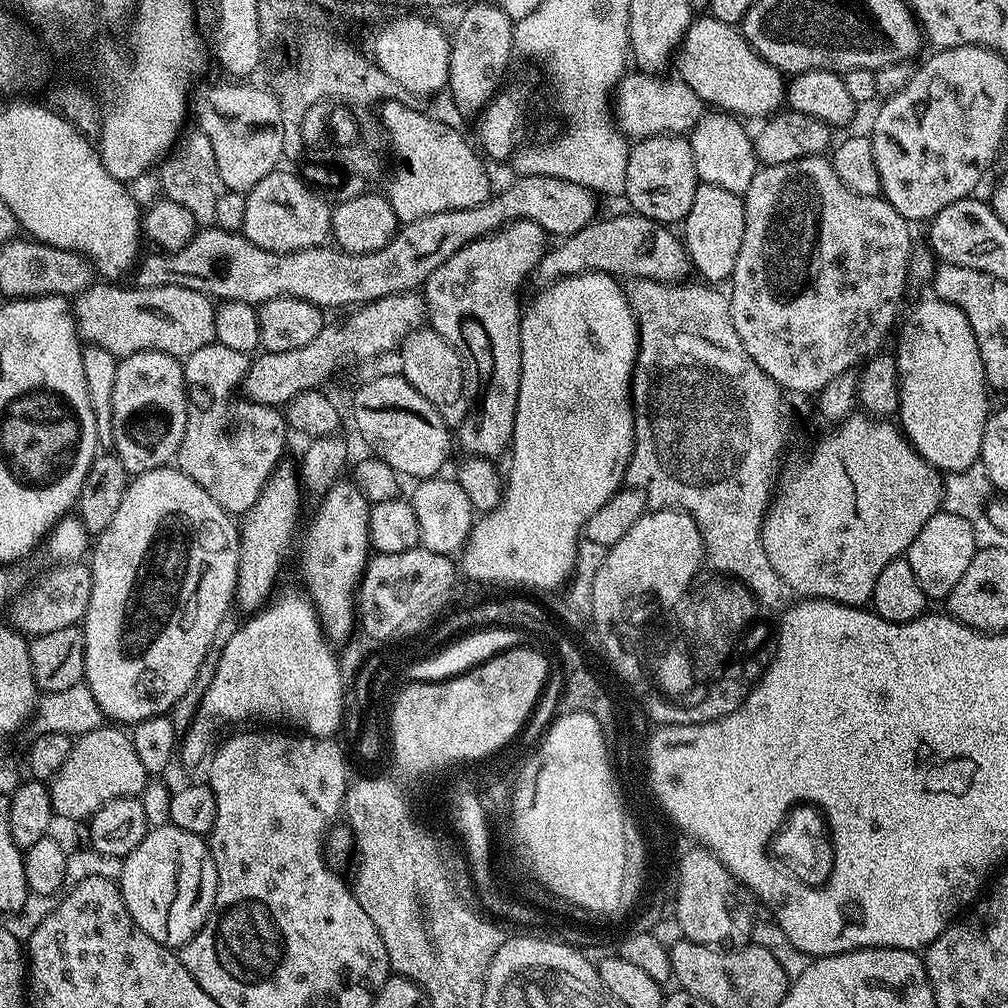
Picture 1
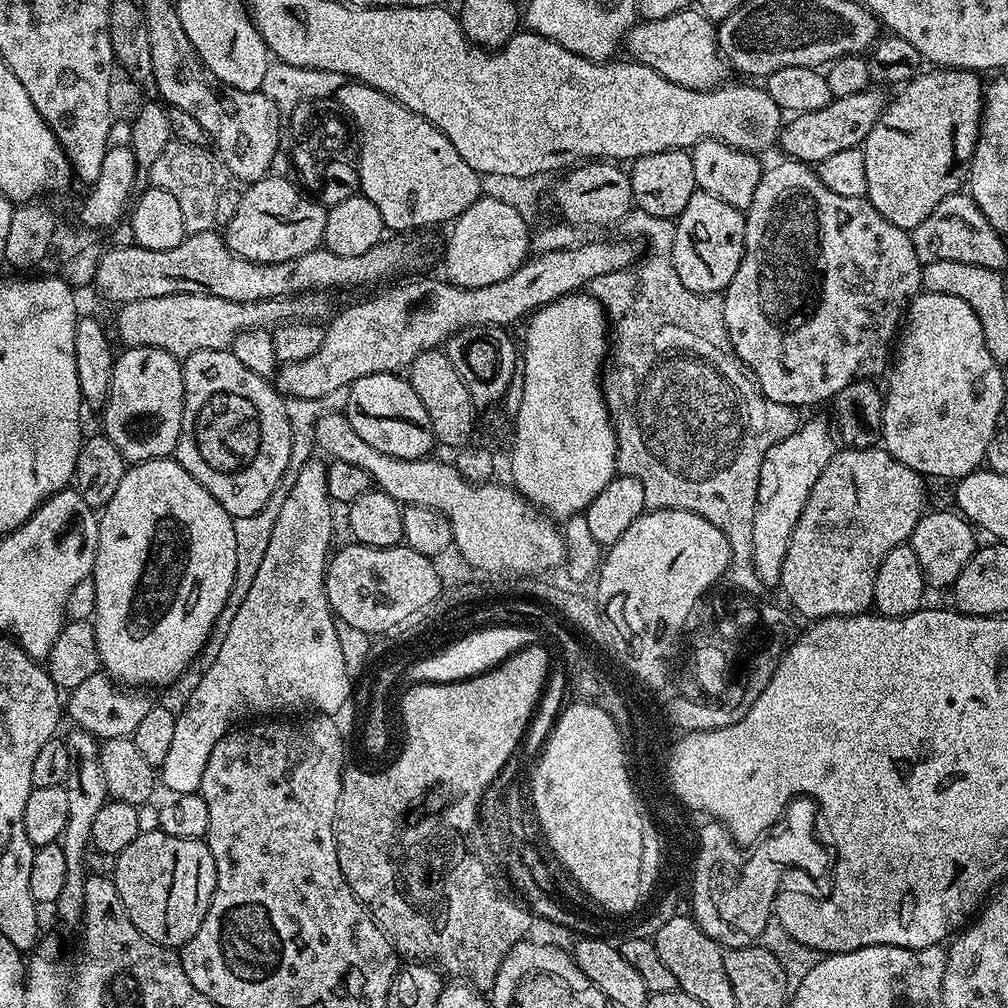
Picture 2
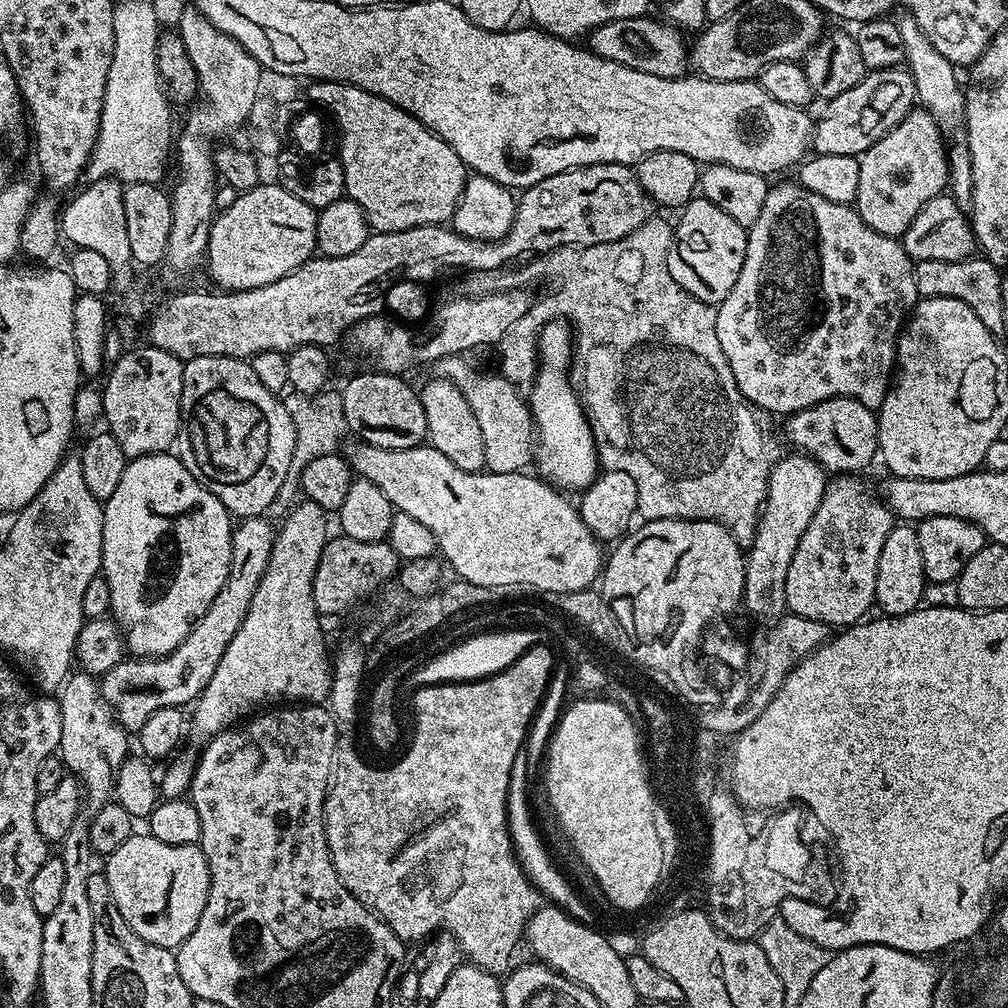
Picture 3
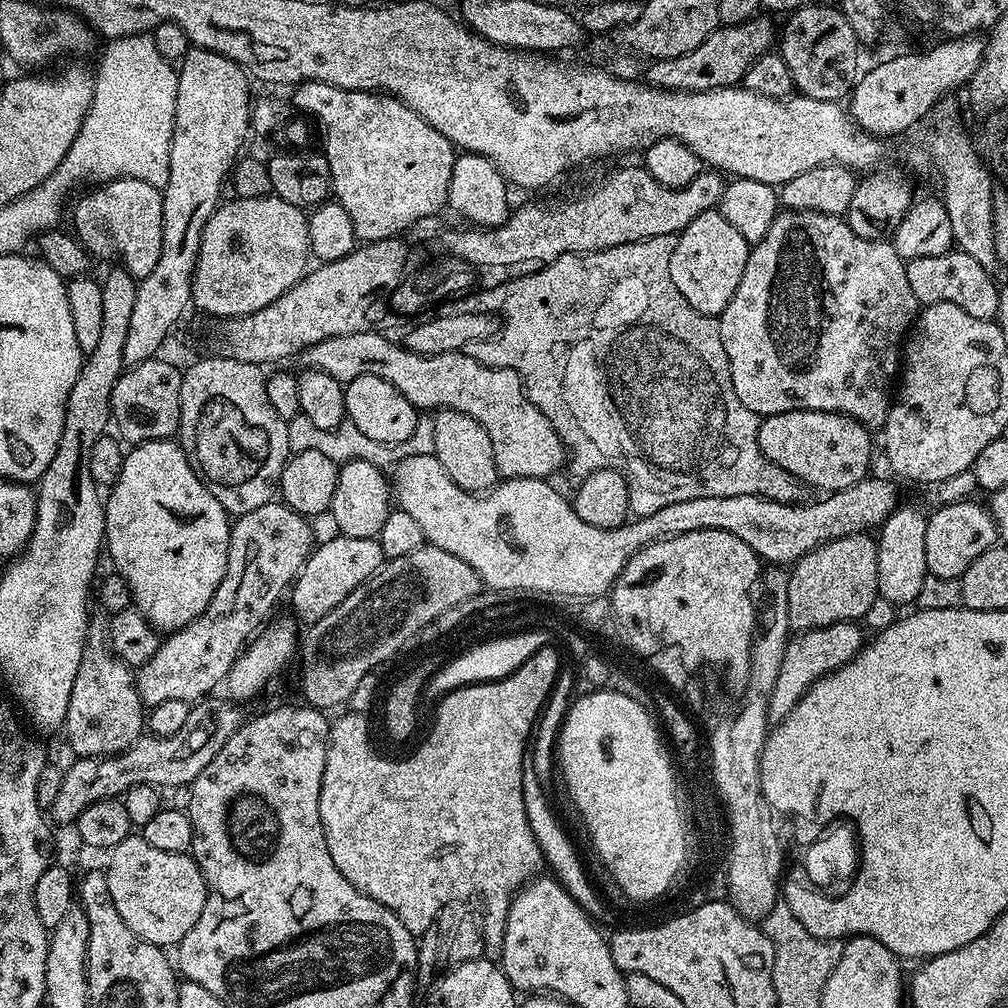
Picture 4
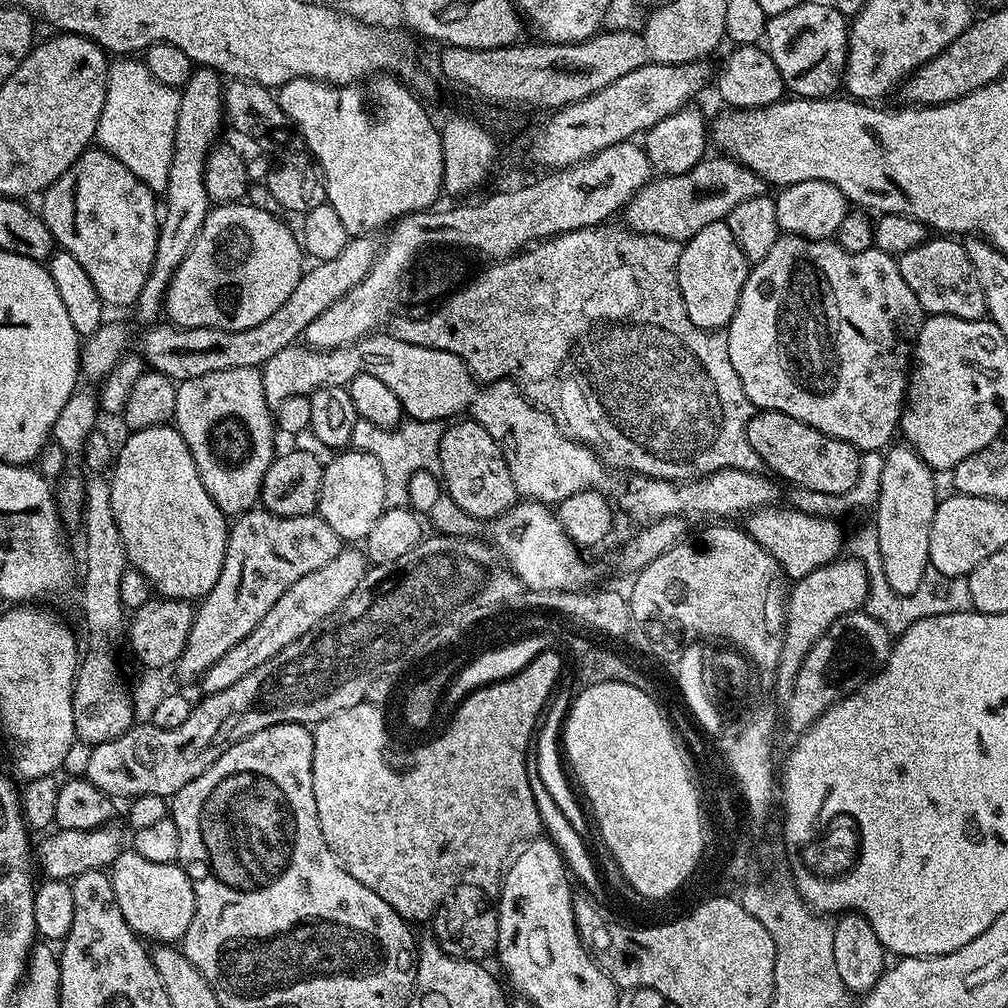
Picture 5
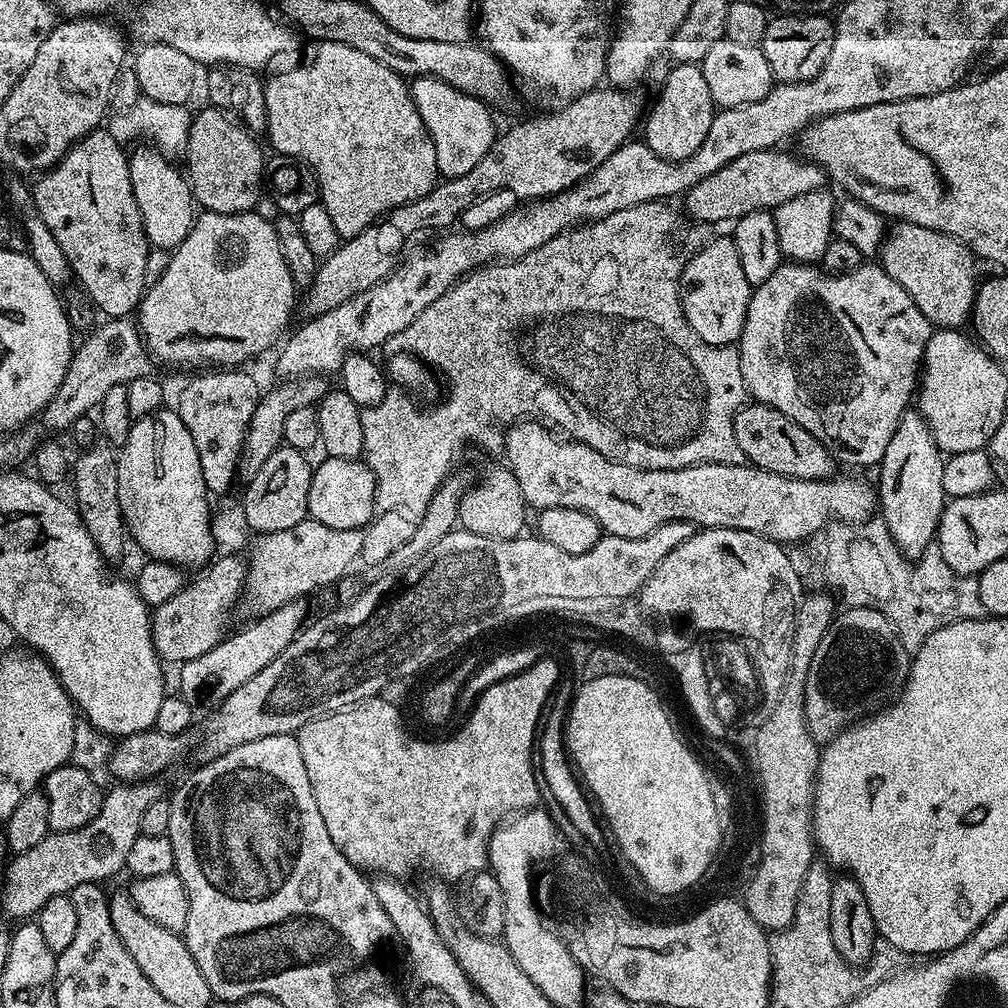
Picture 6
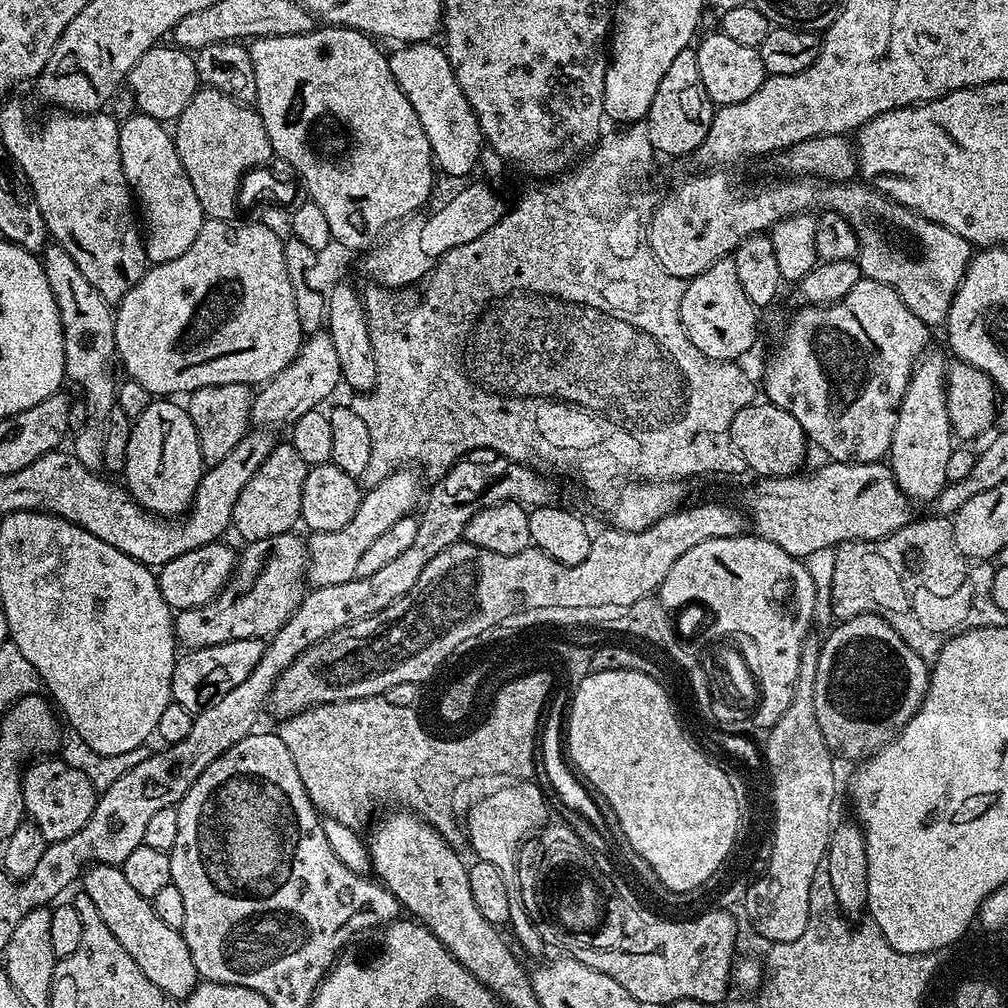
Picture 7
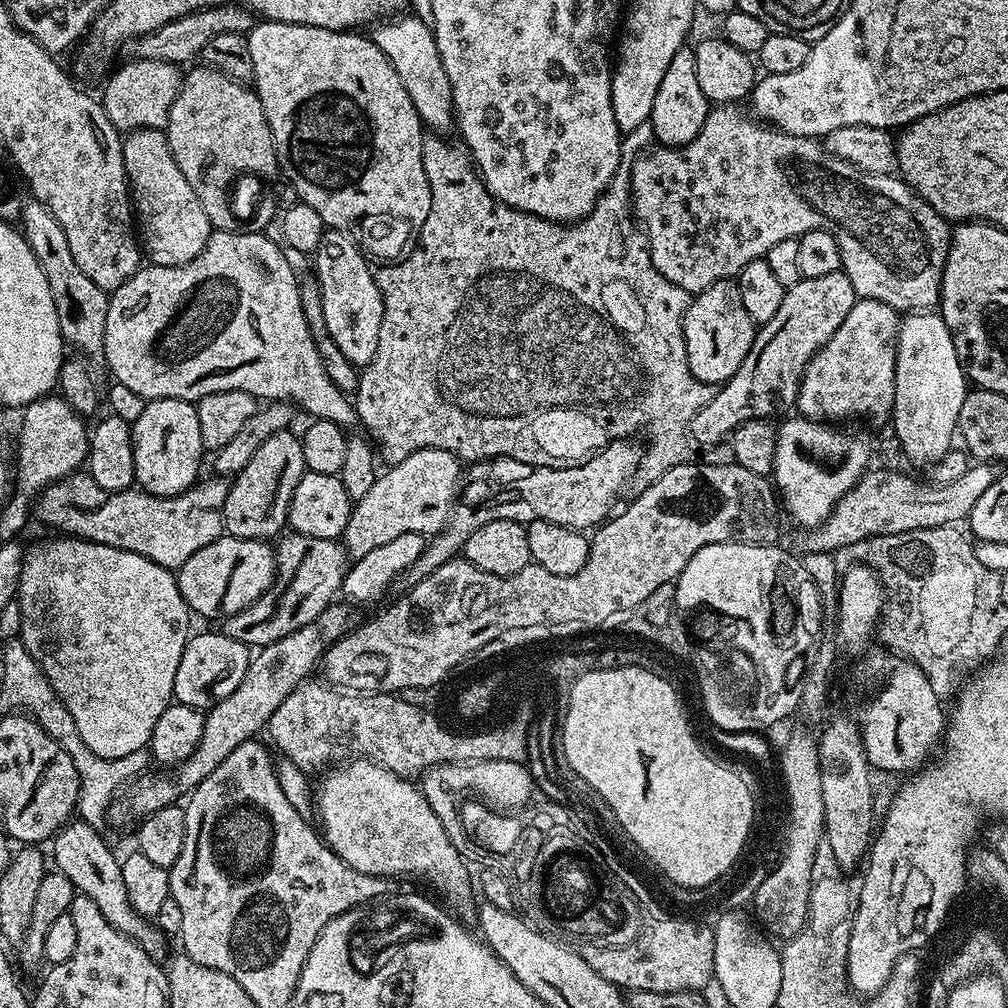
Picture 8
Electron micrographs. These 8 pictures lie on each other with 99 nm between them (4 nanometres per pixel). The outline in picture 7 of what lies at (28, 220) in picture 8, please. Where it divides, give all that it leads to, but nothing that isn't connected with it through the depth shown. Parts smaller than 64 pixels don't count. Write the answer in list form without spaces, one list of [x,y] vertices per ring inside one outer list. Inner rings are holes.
[[[49,242],[44,245],[42,263],[46,274],[46,282],[50,282],[50,294],[54,294],[54,302],[58,306],[58,314],[62,322],[64,374],[69,381],[73,380],[84,391],[82,403],[86,406],[86,426],[82,426],[82,430],[78,430],[71,437],[70,451],[73,456],[78,458],[78,462],[82,462],[87,468],[96,470],[104,462],[102,449],[106,446],[106,425],[108,425],[108,419],[110,418],[110,410],[116,407],[118,380],[117,377],[112,377],[111,368],[112,360],[114,364],[114,357],[116,356],[114,308],[113,305],[105,302],[102,294],[98,294],[98,290],[94,290],[94,286],[90,286],[90,282],[86,282],[86,274],[82,274],[82,270],[78,270],[74,258],[70,258],[70,254],[66,254],[66,250],[62,250],[60,244]]]

